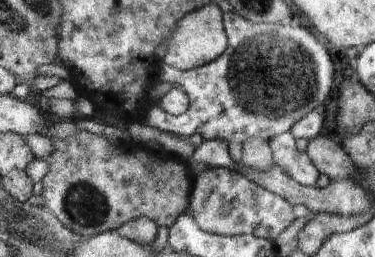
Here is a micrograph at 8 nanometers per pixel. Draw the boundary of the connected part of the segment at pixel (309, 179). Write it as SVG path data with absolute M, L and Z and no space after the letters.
M284 132L269 141L273 161L296 182L303 186L316 186L320 172L317 171L306 152L298 151L296 138Z

